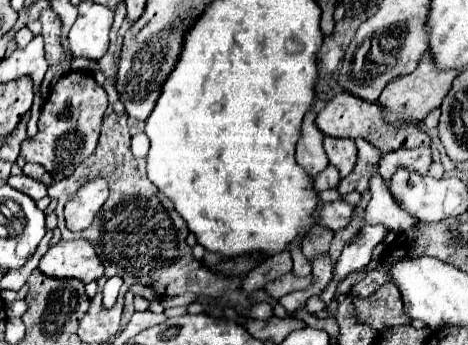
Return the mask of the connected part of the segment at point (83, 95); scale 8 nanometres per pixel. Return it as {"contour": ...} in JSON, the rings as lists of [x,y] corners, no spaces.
{"contour":[[[66,73],[58,79],[44,101],[38,119],[38,133],[22,141],[20,155],[28,163],[44,165],[54,179],[70,177],[76,165],[80,165],[80,161],[90,157],[90,153],[96,149],[106,107],[106,91],[94,81],[90,73]]]}

